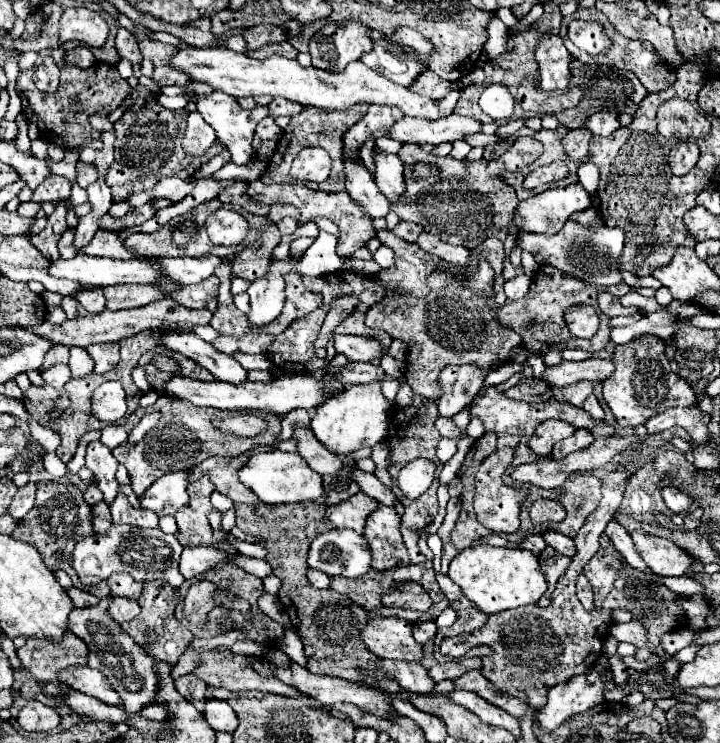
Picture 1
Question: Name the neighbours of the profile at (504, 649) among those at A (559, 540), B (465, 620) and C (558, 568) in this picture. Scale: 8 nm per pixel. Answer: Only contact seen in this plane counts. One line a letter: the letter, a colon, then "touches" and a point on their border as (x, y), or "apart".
A: touches (576, 548)
B: touches (453, 635)
C: touches (559, 577)

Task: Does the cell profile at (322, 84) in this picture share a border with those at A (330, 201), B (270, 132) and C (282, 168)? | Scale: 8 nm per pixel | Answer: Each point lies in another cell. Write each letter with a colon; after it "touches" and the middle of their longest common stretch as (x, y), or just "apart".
A: apart
B: apart
C: touches (335, 109)

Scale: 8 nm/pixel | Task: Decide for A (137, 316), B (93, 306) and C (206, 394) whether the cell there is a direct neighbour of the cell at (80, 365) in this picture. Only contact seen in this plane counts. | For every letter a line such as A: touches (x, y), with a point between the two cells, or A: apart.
A: touches (78, 346)
B: apart
C: apart

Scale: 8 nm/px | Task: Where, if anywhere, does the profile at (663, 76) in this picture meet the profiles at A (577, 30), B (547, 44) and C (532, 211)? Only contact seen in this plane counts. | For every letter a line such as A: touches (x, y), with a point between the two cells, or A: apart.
A: touches (586, 50)
B: touches (565, 46)
C: apart

